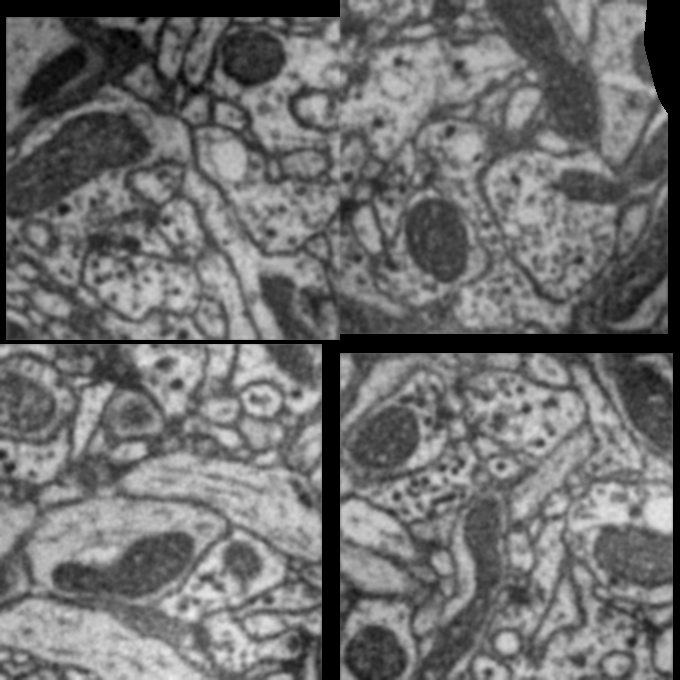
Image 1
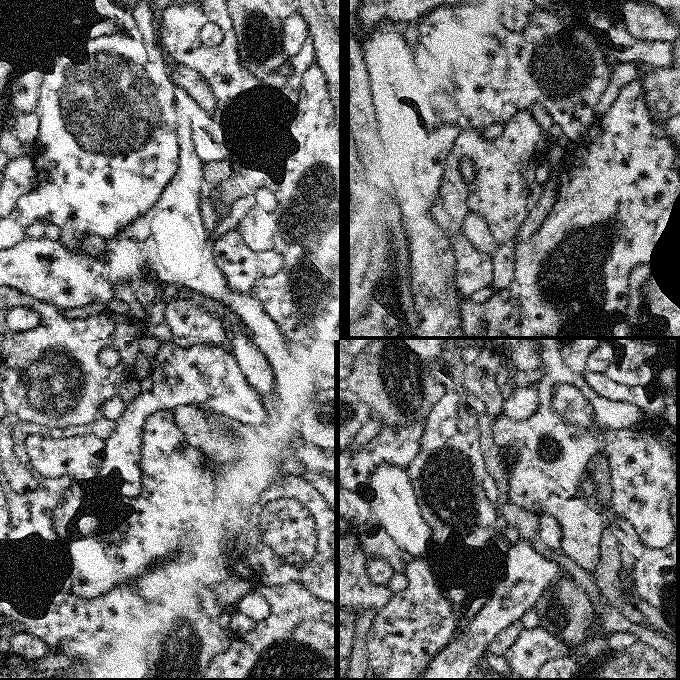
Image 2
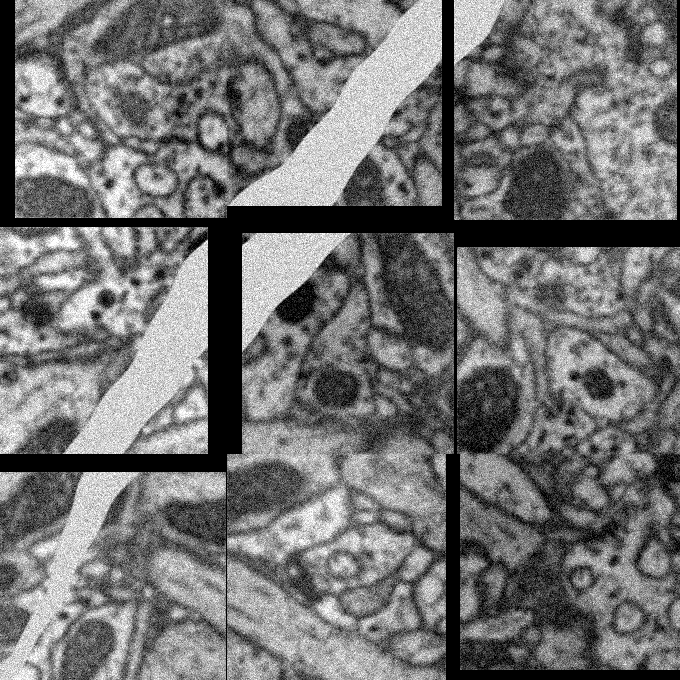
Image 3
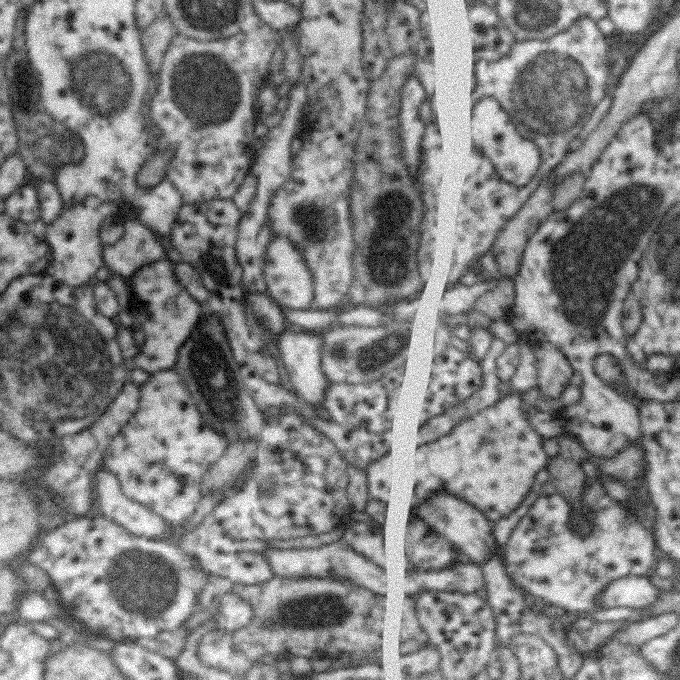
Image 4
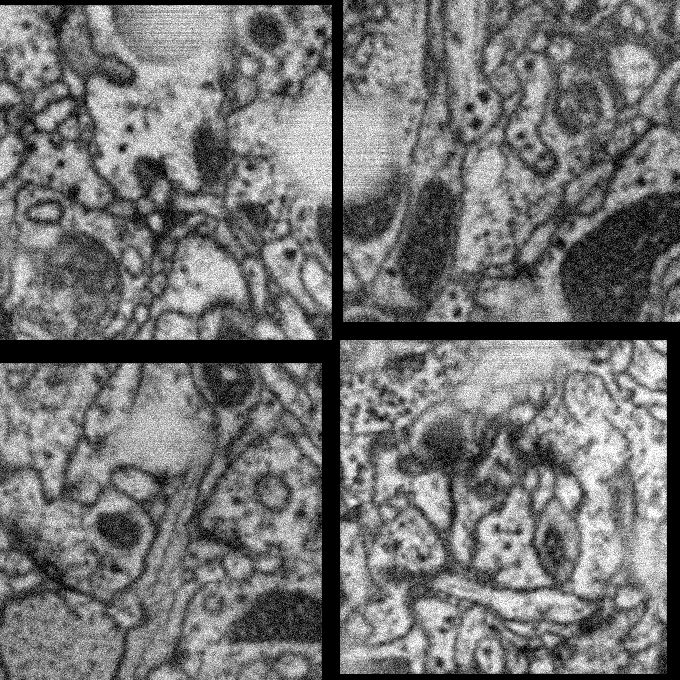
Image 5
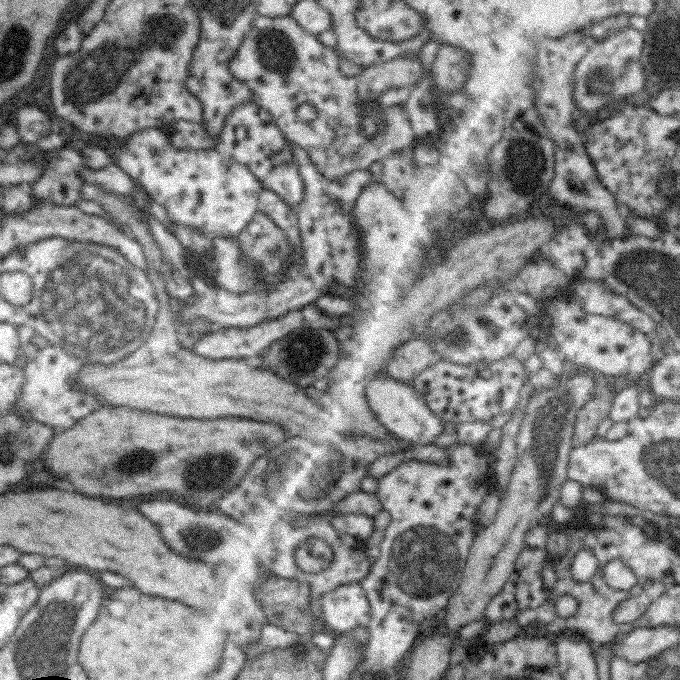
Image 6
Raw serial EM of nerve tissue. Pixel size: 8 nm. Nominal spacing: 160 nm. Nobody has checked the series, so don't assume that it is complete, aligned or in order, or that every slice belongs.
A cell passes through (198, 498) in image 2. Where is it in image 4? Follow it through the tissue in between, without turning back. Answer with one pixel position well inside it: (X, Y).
(161, 456)

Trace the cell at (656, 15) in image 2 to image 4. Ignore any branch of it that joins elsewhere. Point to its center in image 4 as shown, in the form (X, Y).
(631, 11)

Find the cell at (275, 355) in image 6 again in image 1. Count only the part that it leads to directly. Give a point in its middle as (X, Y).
(261, 435)

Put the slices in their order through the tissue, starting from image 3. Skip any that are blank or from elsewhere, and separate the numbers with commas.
3, 1, 6, 4, 5, 2

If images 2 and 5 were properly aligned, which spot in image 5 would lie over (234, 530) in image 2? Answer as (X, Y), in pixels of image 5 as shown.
(220, 485)

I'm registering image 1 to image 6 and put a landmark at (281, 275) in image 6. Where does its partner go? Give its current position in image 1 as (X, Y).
(209, 359)

